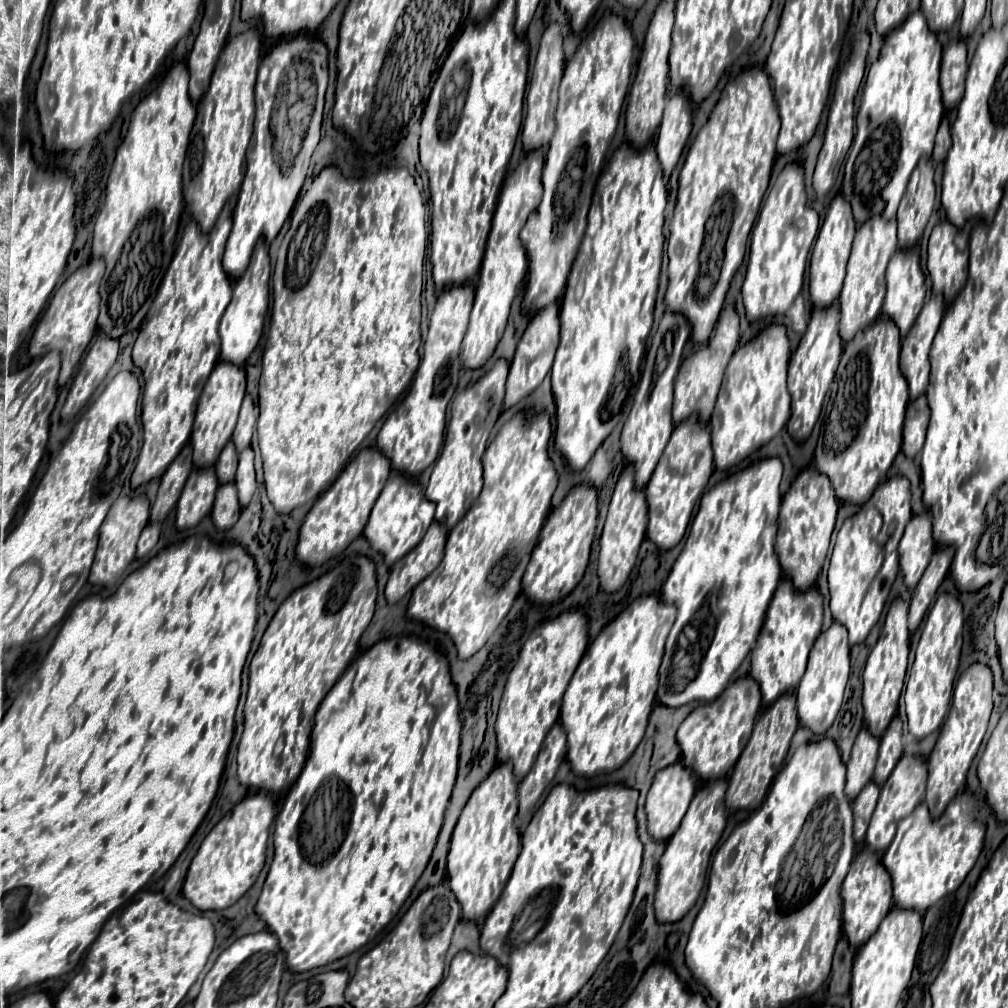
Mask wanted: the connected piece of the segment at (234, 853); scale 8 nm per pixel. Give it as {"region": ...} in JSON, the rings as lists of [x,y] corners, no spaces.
{"region":[[[256,792],[256,794],[248,794],[242,802],[238,802],[230,814],[226,814],[204,838],[204,842],[200,844],[196,856],[192,858],[192,864],[188,868],[186,880],[184,880],[184,896],[200,910],[222,910],[232,906],[258,878],[264,860],[266,860],[266,842],[268,842],[268,834],[270,834],[270,824],[274,822],[274,800],[266,794],[266,792]]]}

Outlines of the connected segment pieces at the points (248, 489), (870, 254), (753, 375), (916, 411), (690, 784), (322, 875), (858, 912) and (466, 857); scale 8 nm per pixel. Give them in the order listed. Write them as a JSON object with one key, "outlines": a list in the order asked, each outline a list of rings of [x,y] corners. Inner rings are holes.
{"outlines":[[[[244,448],[238,456],[238,472],[236,472],[236,488],[240,504],[246,506],[256,490],[256,478],[254,478],[254,452],[252,448]]],[[[870,216],[870,220],[866,220],[866,224],[860,224],[856,228],[844,286],[842,286],[842,292],[838,298],[838,302],[840,302],[840,336],[844,342],[852,340],[852,336],[858,330],[866,328],[880,316],[882,300],[886,294],[884,272],[886,272],[886,264],[896,248],[898,248],[896,220],[882,220],[882,216]]],[[[772,324],[750,342],[738,346],[728,362],[722,388],[710,418],[714,464],[726,470],[772,440],[790,418],[790,394],[786,390],[786,368],[790,342],[782,324]]],[[[922,394],[918,400],[912,400],[906,408],[906,420],[904,420],[904,442],[902,452],[908,458],[914,458],[924,444],[926,428],[930,420],[930,408],[926,402],[926,396]]],[[[674,762],[662,770],[656,772],[654,782],[648,790],[646,796],[646,816],[648,816],[648,832],[654,840],[668,840],[676,828],[680,826],[680,820],[684,818],[688,804],[694,796],[696,790],[696,780],[694,780],[694,772],[690,772],[690,768],[686,768],[682,762]]],[[[390,636],[376,642],[360,658],[350,662],[334,688],[326,694],[316,712],[306,766],[286,794],[284,806],[275,820],[274,857],[256,904],[258,916],[268,924],[270,932],[278,936],[290,970],[304,972],[318,968],[358,950],[398,914],[434,850],[456,780],[460,730],[460,708],[454,682],[450,680],[448,662],[440,652],[430,648],[428,642],[422,642],[416,636]],[[328,776],[338,776],[338,782],[348,786],[350,822],[344,842],[340,840],[344,832],[342,820],[324,822],[324,826],[310,830],[320,838],[302,836],[304,856],[314,862],[310,864],[302,858],[299,822],[310,796]]],[[[860,850],[856,854],[856,858],[852,860],[850,870],[848,870],[848,874],[842,882],[840,896],[842,896],[842,902],[844,902],[844,914],[842,914],[844,934],[846,934],[848,942],[854,948],[858,948],[876,932],[880,920],[892,908],[892,882],[890,882],[890,874],[880,864],[878,852]]],[[[500,762],[494,772],[476,786],[454,828],[448,852],[448,886],[456,894],[466,920],[476,920],[492,910],[518,858],[520,834],[514,822],[518,812],[516,790],[518,784],[512,774],[512,764]]]]}

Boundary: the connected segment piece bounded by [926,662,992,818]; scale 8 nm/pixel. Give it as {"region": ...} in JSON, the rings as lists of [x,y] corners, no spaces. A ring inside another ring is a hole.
{"region":[[[976,662],[960,674],[954,686],[950,712],[942,724],[938,742],[928,758],[926,804],[930,808],[932,818],[938,818],[944,812],[946,804],[966,786],[966,772],[986,734],[990,712],[992,712],[992,672],[986,664]]]}

